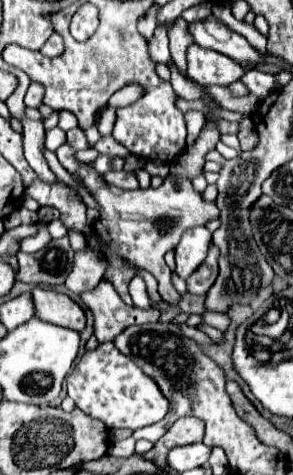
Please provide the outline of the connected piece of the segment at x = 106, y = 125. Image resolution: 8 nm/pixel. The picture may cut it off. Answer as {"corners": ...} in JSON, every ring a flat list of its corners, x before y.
{"corners":[[105,107,97,119,97,129,99,133,105,137,105,135,111,135,113,131,113,125,115,125,115,109,113,107]]}

